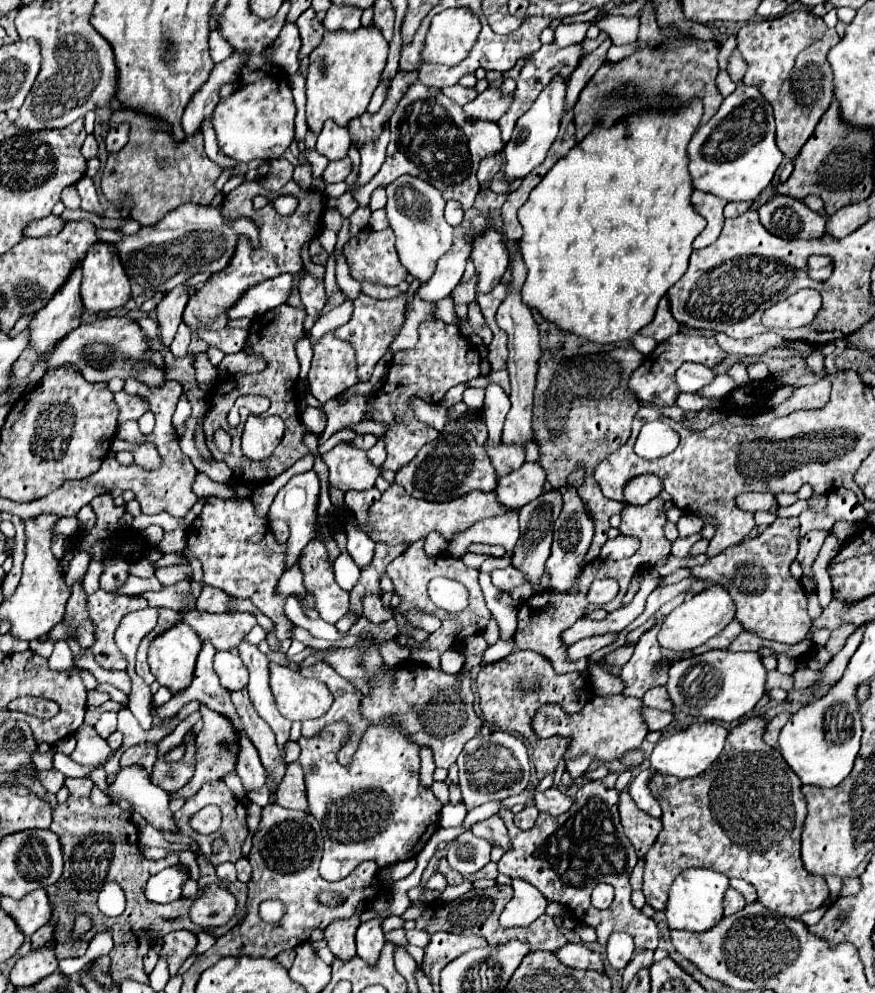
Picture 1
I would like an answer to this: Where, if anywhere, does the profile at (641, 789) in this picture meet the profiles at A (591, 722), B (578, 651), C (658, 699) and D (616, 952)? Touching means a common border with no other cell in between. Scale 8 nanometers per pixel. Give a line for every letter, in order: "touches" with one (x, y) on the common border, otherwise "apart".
A: apart
B: apart
C: apart
D: apart

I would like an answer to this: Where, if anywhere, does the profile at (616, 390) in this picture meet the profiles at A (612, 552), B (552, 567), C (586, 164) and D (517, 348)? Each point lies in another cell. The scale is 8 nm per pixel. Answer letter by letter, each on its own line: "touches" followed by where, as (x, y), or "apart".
A: touches (601, 547)
B: touches (593, 520)
C: touches (639, 351)
D: touches (532, 395)

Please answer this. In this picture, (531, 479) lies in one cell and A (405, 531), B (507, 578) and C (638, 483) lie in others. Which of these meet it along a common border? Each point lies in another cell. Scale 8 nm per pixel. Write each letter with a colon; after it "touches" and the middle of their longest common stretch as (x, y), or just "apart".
A: touches (501, 502)
B: apart
C: apart

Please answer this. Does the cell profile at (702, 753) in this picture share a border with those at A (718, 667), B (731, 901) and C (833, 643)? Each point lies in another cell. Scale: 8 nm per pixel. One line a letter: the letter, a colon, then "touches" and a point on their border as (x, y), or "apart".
A: touches (716, 721)
B: apart
C: apart

